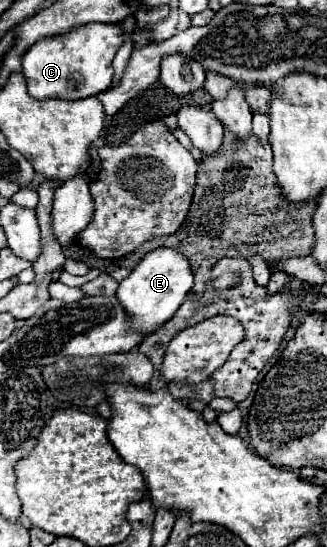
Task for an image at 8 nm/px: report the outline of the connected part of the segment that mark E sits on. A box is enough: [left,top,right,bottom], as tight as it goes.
[117,248,193,332]

